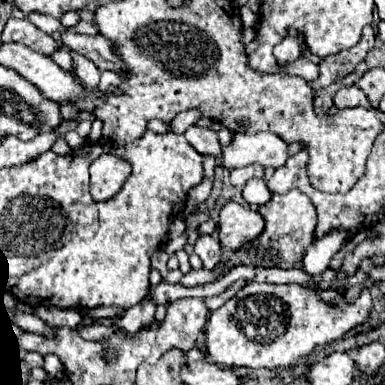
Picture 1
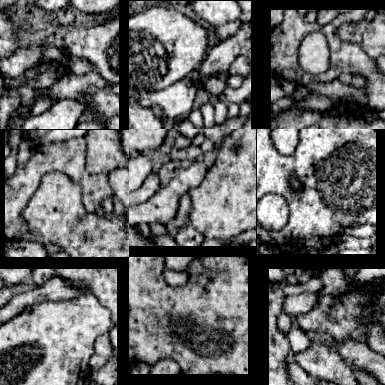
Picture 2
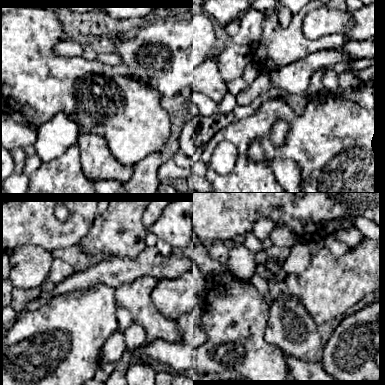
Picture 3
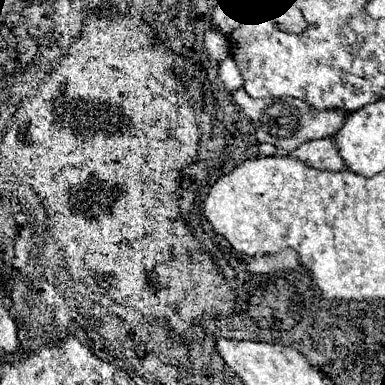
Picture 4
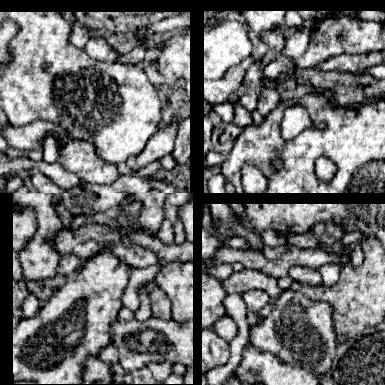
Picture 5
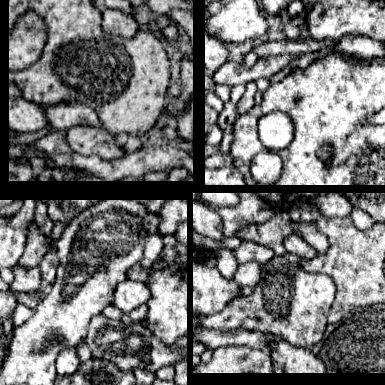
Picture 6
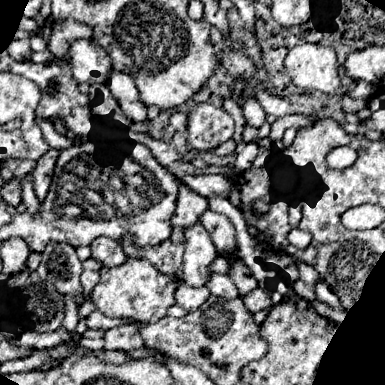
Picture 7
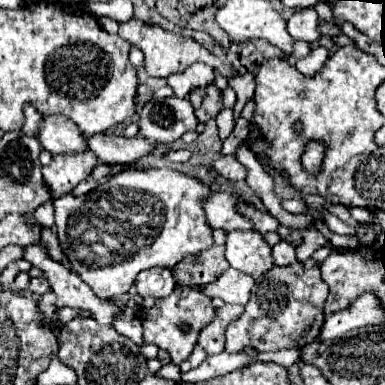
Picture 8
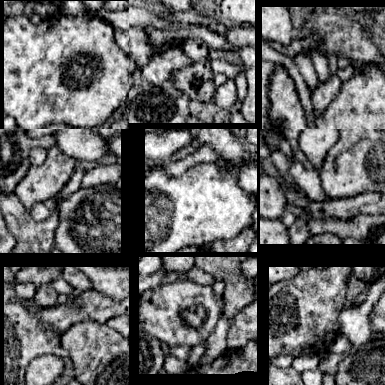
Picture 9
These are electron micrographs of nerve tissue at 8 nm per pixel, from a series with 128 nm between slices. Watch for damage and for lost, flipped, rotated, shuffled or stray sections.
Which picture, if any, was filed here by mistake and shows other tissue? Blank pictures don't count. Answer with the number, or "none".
4

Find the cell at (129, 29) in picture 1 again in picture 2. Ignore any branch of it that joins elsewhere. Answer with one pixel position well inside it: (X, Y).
(211, 326)

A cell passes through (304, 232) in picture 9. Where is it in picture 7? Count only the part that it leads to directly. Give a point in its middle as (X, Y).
(219, 286)

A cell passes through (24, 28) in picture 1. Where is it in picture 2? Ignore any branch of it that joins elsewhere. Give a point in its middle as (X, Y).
(321, 361)

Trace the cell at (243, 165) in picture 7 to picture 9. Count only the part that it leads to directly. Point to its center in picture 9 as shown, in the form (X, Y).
(227, 96)

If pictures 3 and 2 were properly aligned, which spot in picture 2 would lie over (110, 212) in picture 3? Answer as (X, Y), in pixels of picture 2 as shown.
(112, 204)

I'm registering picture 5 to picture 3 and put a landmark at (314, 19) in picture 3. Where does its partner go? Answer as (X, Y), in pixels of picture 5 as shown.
(337, 30)

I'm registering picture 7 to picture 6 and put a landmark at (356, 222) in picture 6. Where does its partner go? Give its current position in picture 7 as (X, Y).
(317, 308)

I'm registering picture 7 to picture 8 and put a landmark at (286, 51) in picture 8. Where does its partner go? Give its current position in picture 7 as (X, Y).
(343, 114)

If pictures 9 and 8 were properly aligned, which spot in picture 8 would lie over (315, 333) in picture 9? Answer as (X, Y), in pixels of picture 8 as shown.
(303, 324)

